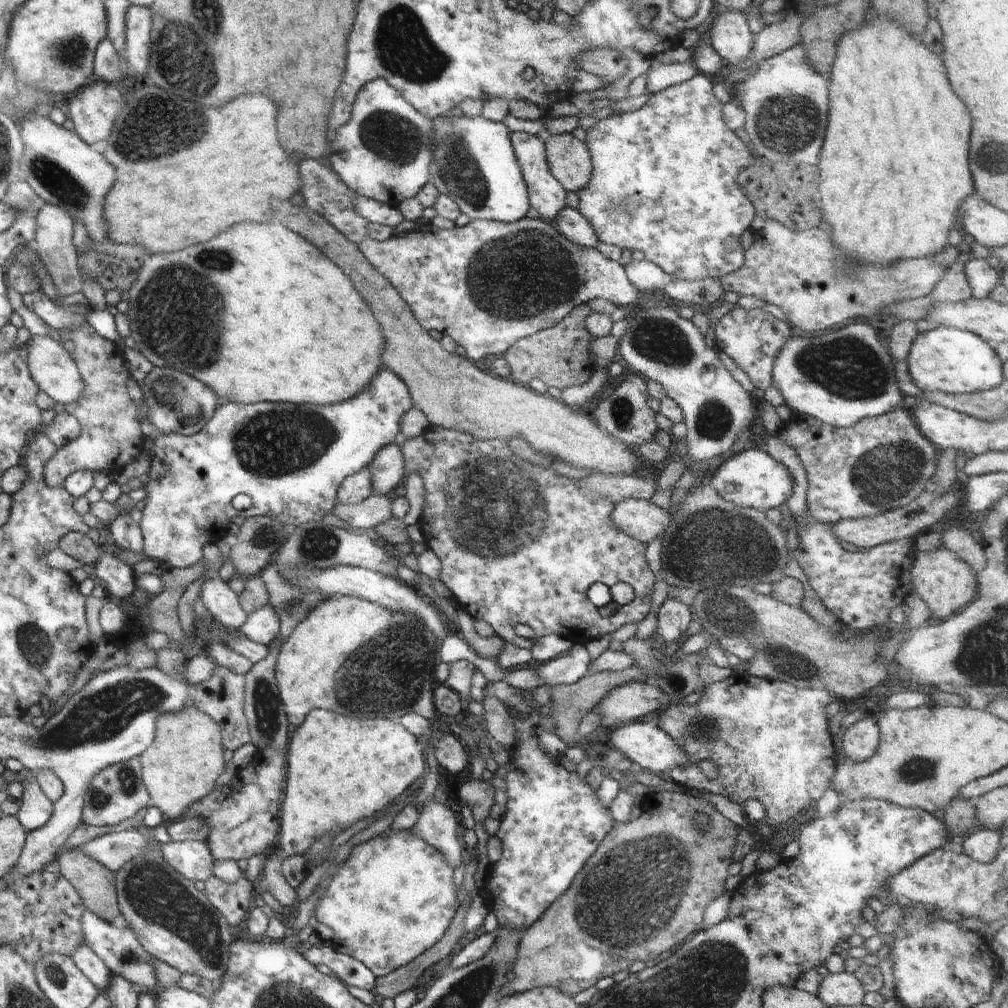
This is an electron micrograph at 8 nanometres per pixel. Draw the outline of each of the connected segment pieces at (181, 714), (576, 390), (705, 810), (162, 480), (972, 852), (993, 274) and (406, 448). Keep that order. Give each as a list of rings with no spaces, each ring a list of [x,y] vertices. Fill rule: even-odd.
[[[192,704],[160,716],[156,723],[154,741],[139,757],[143,784],[151,793],[152,805],[162,813],[163,821],[174,822],[191,813],[202,799],[221,786],[225,747],[218,724]]]
[[[611,362],[604,368],[596,368],[586,383],[574,384],[561,390],[561,402],[579,411],[588,410],[594,395],[604,386],[607,376],[609,376],[608,369],[612,364]]]
[[[687,792],[670,794],[672,796],[646,796],[640,804],[641,814],[638,818],[624,824],[615,822],[608,836],[576,874],[570,888],[544,912],[540,920],[525,929],[516,960],[512,964],[515,978],[506,982],[502,988],[504,996],[544,987],[556,988],[574,998],[581,991],[595,986],[603,977],[612,977],[636,960],[650,960],[666,950],[680,947],[692,932],[698,930],[708,904],[726,893],[724,882],[729,878],[728,868],[734,862],[739,828],[702,797],[694,798],[686,795]],[[696,814],[708,816],[704,828],[696,826]],[[628,882],[632,882],[632,888],[624,888]],[[578,946],[600,950],[604,958],[602,972],[588,972],[592,976],[584,976],[586,980],[572,980],[566,968],[566,956]],[[612,956],[616,956],[618,960],[614,962]]]
[[[384,368],[360,394],[338,404],[296,404],[292,414],[292,404],[227,403],[218,406],[198,434],[157,434],[152,438],[153,463],[148,472],[150,480],[145,486],[148,496],[140,522],[144,542],[142,554],[151,558],[148,560],[157,561],[165,572],[198,564],[203,559],[204,546],[212,534],[222,528],[228,529],[234,517],[268,516],[292,526],[323,521],[337,504],[336,494],[340,484],[348,476],[368,467],[384,446],[396,440],[400,434],[400,420],[410,408],[414,408],[414,400],[406,382]],[[238,494],[250,497],[250,508],[240,512],[231,505]]]
[[[975,828],[972,834],[961,839],[964,853],[968,858],[982,864],[993,862],[1000,850],[1000,839],[1003,830],[993,831],[990,829]]]
[[[982,258],[966,259],[966,279],[972,297],[977,300],[989,298],[994,288],[1001,282],[1003,267],[993,268]]]
[[[430,426],[420,436],[404,440],[400,444],[400,452],[402,458],[404,458],[404,474],[406,478],[415,473],[423,479],[424,506],[422,507],[422,515],[420,516],[418,525],[422,530],[425,544],[440,560],[441,570],[439,580],[448,588],[455,603],[458,604],[458,608],[464,610],[464,612],[468,612],[475,620],[481,620],[490,624],[494,632],[496,632],[495,634],[500,636],[505,642],[530,651],[536,642],[536,637],[542,638],[542,636],[554,634],[570,640],[573,644],[579,643],[586,646],[588,642],[600,638],[604,634],[612,634],[628,623],[642,621],[649,614],[656,580],[646,560],[647,545],[644,542],[640,543],[640,540],[636,540],[632,536],[626,536],[624,532],[620,532],[614,524],[611,524],[614,504],[610,500],[604,501],[604,498],[590,500],[580,490],[580,480],[572,480],[558,474],[552,466],[544,468],[544,466],[538,466],[538,464],[534,466],[532,462],[526,462],[524,458],[520,458],[520,456],[516,456],[512,452],[508,441],[504,440],[504,438],[479,440],[478,438],[474,438],[472,434],[465,434],[464,432],[458,432],[458,430],[451,430],[450,428],[442,428],[442,426]],[[620,580],[624,580],[625,584],[632,587],[636,595],[634,596],[634,600],[630,604],[620,606],[612,616],[600,616],[598,607],[594,606],[587,598],[589,587],[594,583],[601,582],[611,588]],[[518,624],[526,624],[528,628],[534,631],[535,636],[533,638],[521,638],[517,636],[516,632],[514,632],[514,627],[518,626]]]

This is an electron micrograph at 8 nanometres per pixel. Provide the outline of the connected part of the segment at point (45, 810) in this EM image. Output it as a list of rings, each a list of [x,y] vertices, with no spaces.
[[[24,769],[16,777],[24,787],[20,810],[16,816],[23,822],[24,828],[29,830],[45,826],[53,814],[53,802],[44,796],[42,788],[38,786],[35,770]]]

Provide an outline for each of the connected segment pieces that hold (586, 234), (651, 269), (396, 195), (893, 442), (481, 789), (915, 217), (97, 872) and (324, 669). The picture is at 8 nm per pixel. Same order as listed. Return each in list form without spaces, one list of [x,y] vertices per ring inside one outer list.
[[[566,205],[566,208],[558,214],[558,218],[553,223],[557,229],[569,242],[578,248],[597,249],[600,244],[598,234],[594,228],[581,216],[581,213]]]
[[[632,260],[623,268],[626,276],[640,294],[662,293],[664,286],[670,281],[670,277],[663,272],[655,263],[648,260]]]
[[[378,78],[360,88],[352,118],[338,130],[328,159],[339,179],[355,194],[396,208],[402,200],[415,198],[430,182],[434,146],[432,119],[422,116]]]
[[[899,408],[882,415],[872,416],[872,418],[864,418],[864,420],[860,420],[860,422],[855,426],[852,426],[852,428],[829,426],[828,424],[824,424],[824,422],[816,420],[816,418],[795,414],[791,420],[783,422],[778,434],[780,440],[782,440],[784,444],[787,442],[788,446],[797,451],[797,456],[800,458],[800,462],[802,462],[802,466],[804,466],[804,470],[806,471],[806,486],[808,486],[808,492],[806,492],[806,505],[808,506],[808,512],[810,512],[818,522],[830,524],[830,527],[832,527],[832,524],[840,522],[840,520],[846,520],[846,518],[874,516],[874,514],[880,513],[881,511],[888,511],[908,505],[918,498],[918,496],[921,496],[924,490],[927,490],[930,486],[930,481],[933,479],[937,470],[937,448],[920,433],[910,409],[906,410]]]
[[[470,779],[466,780],[458,790],[458,798],[463,804],[470,807],[472,816],[476,820],[474,829],[478,836],[477,854],[486,856],[486,840],[489,840],[489,835],[484,832],[483,824],[495,804],[496,790],[490,781]]]
[[[876,14],[874,20],[864,21],[854,32],[846,32],[840,42],[838,42],[838,52],[830,74],[830,110],[828,110],[828,130],[826,130],[826,140],[822,144],[820,152],[820,196],[822,196],[822,212],[824,212],[823,222],[830,224],[834,228],[832,232],[832,244],[834,248],[844,248],[852,254],[856,254],[860,260],[866,262],[880,262],[880,264],[894,264],[894,260],[900,258],[926,259],[938,254],[949,244],[948,232],[958,228],[958,208],[962,206],[962,198],[975,193],[972,186],[972,174],[968,170],[968,138],[970,138],[970,126],[972,118],[968,108],[962,104],[962,100],[952,92],[952,86],[946,78],[944,64],[938,54],[928,50],[922,40],[912,36],[908,30],[904,30],[898,22],[886,18],[884,14]]]
[[[76,847],[62,852],[56,860],[61,876],[70,881],[83,898],[85,909],[109,923],[120,917],[119,902],[116,902],[118,888],[114,888],[116,880],[108,868]]]
[[[334,595],[328,598],[328,600],[320,602],[320,604],[312,610],[312,614],[308,614],[308,616],[294,628],[290,636],[283,641],[282,648],[278,654],[278,661],[276,662],[275,678],[278,684],[280,698],[284,704],[285,714],[291,728],[300,727],[306,719],[308,712],[311,712],[313,709],[330,710],[330,712],[336,712],[336,714],[350,716],[351,718],[398,720],[404,716],[404,714],[418,713],[430,722],[440,719],[440,715],[434,707],[432,678],[435,674],[441,644],[440,640],[436,640],[436,638],[428,632],[428,628],[424,628],[424,624],[422,624],[420,620],[414,620],[410,614],[390,612],[388,608],[383,608],[380,604],[350,596]]]

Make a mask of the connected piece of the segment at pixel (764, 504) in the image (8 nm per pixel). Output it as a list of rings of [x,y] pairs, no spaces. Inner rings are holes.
[[[761,447],[744,450],[728,458],[723,463],[720,460],[716,462],[711,470],[714,474],[708,479],[714,490],[720,492],[720,496],[725,500],[737,506],[758,510],[760,513],[786,504],[793,492],[792,474],[786,466],[772,458]]]

